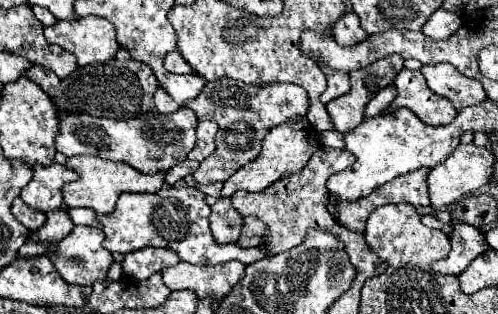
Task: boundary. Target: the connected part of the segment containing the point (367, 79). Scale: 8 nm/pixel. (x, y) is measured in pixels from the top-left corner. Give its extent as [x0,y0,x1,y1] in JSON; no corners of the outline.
[325,55,403,133]

